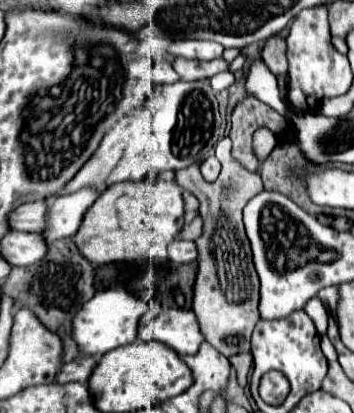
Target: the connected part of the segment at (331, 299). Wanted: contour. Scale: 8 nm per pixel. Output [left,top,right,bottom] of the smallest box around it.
[318,286,338,314]

